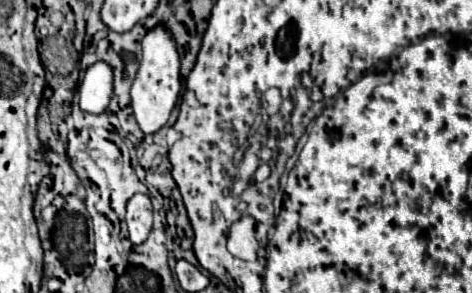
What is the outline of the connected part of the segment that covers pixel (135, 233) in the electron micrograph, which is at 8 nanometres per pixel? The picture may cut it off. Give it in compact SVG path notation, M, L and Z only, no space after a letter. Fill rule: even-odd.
M143 193L133 195L127 201L125 221L127 221L127 229L129 229L129 239L135 245L143 243L153 226L153 206L151 199L147 195L143 195Z

